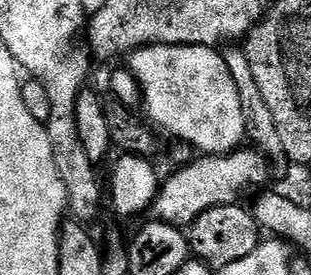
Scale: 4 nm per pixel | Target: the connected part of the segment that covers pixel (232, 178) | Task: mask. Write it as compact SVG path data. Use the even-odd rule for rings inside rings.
M238 148L229 155L204 155L186 163L179 172L167 179L157 196L157 174L148 157L122 153L113 166L113 175L107 182L107 198L113 201L113 210L123 217L141 214L155 201L154 214L160 221L182 228L213 207L234 205L243 192L263 185L269 178L271 166L267 158L255 148Z

